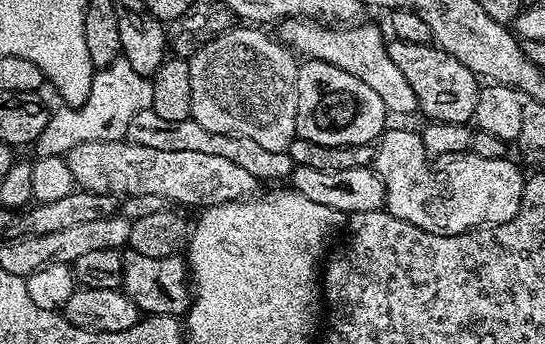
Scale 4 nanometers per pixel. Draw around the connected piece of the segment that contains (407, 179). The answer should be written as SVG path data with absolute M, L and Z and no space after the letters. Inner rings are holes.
M389 128L381 135L379 145L375 150L375 169L385 185L385 206L390 214L423 228L429 234L461 234L464 230L480 228L486 224L506 222L513 218L515 212L519 210L525 178L523 173L521 174L522 167L520 165L517 167L515 163L509 162L508 157L484 158L469 152L450 161L448 163L448 165L450 164L449 198L443 199L442 202L441 190L437 187L437 178L425 161L427 161L427 155L421 143L421 135L415 130Z

